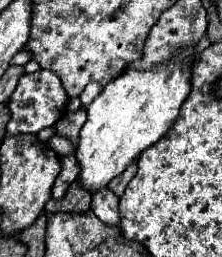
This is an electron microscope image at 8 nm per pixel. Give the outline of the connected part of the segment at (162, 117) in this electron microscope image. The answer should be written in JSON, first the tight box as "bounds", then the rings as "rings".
{"bounds":[75,45,197,225],"rings":[[[197,45],[177,51],[169,61],[153,65],[151,69],[125,69],[119,77],[109,81],[87,107],[87,121],[81,127],[75,155],[81,167],[81,185],[93,193],[91,211],[103,223],[119,225],[119,197],[107,187],[109,181],[123,173],[133,159],[137,159],[149,145],[169,131],[179,115],[181,103],[191,91],[189,65],[193,65],[195,59]]]}

